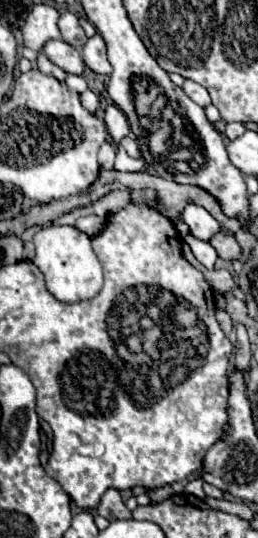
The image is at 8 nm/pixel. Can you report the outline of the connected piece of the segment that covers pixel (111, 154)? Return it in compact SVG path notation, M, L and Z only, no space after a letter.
M105 142L99 150L99 164L103 170L113 170L113 162L115 162L115 154L117 154L117 148L115 144L111 142Z

